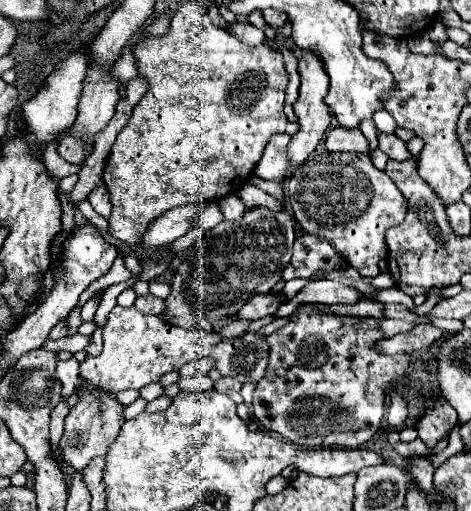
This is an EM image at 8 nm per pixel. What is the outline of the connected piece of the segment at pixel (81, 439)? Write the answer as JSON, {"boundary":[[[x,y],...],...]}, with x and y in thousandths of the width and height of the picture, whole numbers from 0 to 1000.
{"boundary":[[[168,742],[168,785],[151,796],[146,812],[138,816],[138,847],[130,855],[130,879],[138,890],[138,906],[172,922],[197,894],[219,894],[236,867],[248,859],[257,843],[257,816],[261,816],[261,789],[244,781],[236,765],[206,765],[197,750],[180,750]]]}

